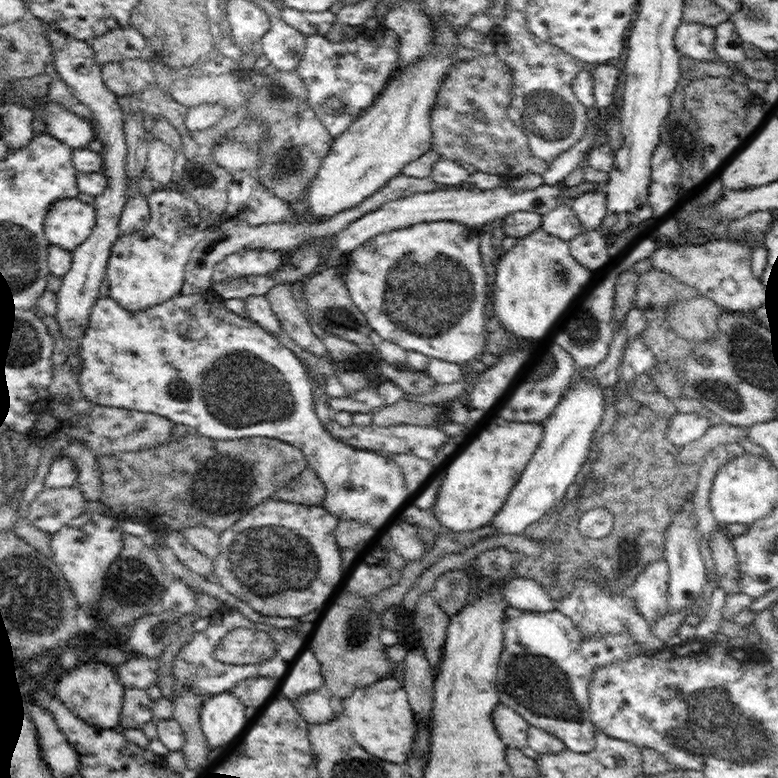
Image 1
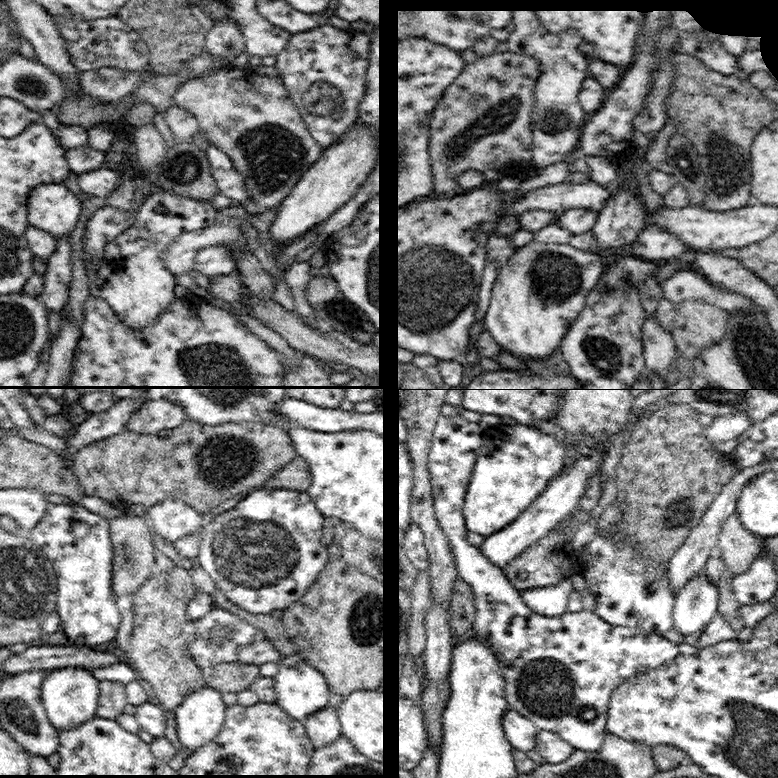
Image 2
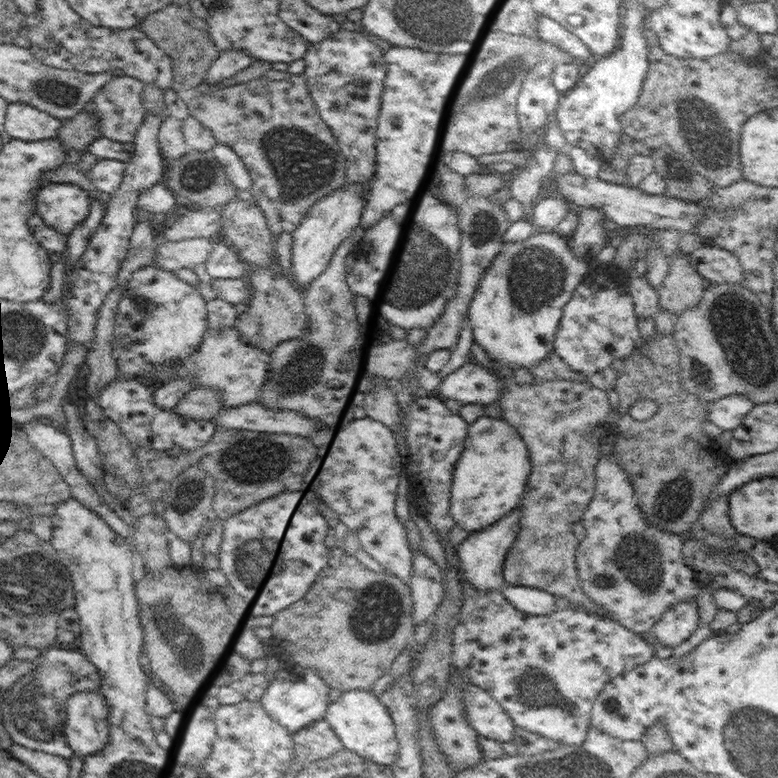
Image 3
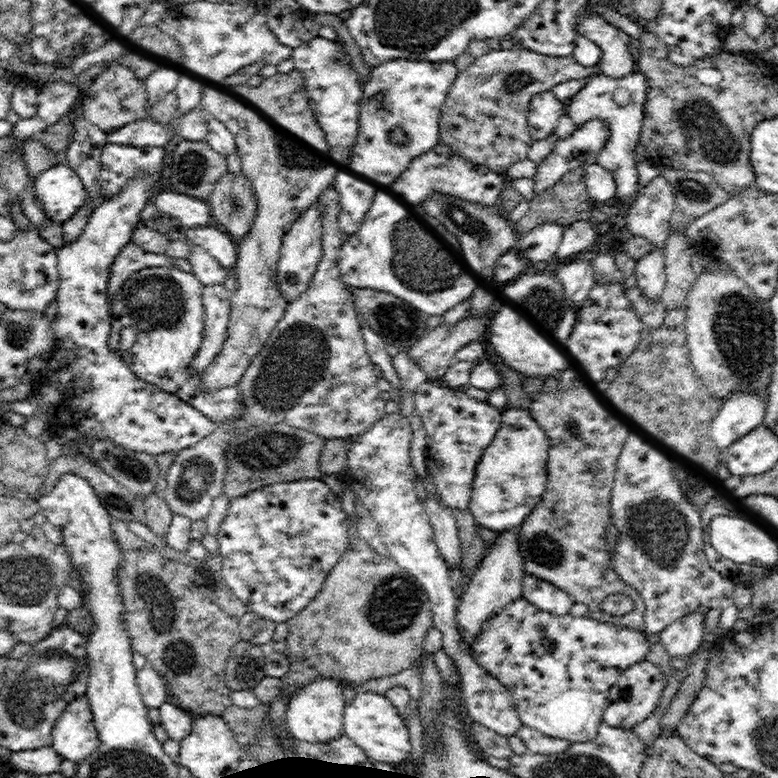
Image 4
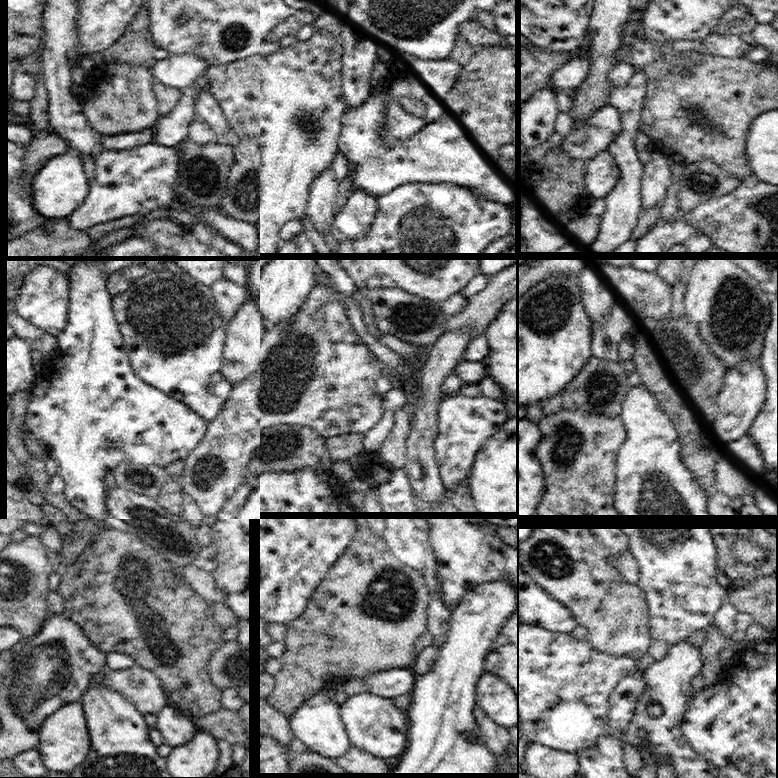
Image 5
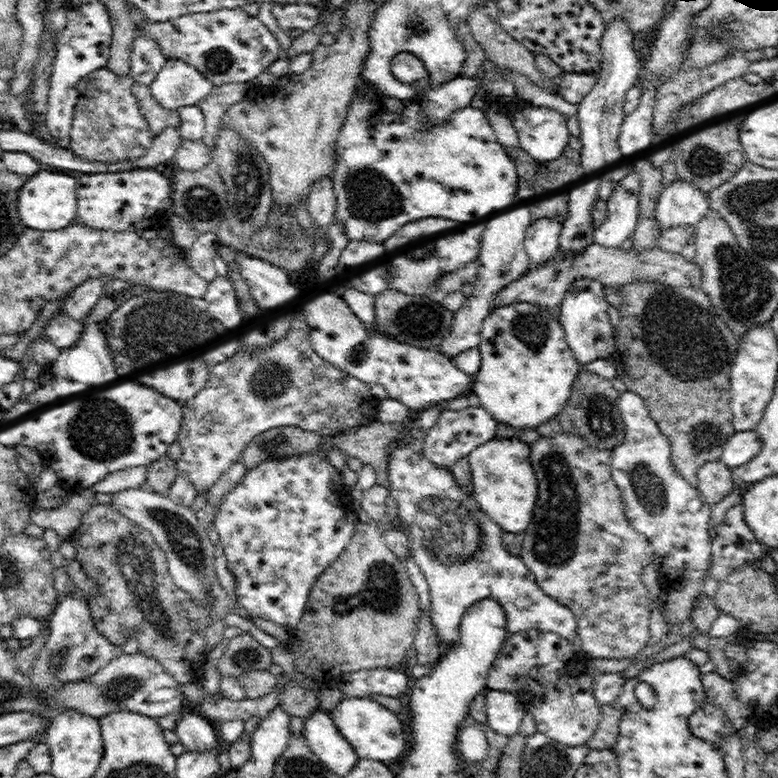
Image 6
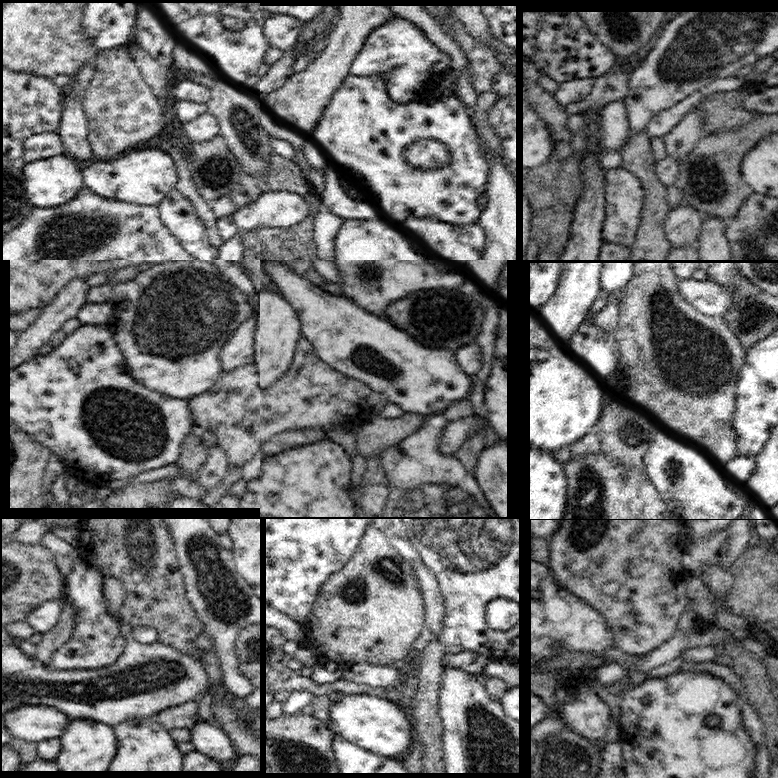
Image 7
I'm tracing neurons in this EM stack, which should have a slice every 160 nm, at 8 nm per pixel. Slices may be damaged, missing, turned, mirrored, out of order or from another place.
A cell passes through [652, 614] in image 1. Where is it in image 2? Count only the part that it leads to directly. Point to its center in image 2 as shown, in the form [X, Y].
[692, 558]

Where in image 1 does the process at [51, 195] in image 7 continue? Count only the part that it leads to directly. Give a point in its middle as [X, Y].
[69, 223]

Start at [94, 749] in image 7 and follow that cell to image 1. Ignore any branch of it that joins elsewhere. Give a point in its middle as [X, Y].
[94, 693]

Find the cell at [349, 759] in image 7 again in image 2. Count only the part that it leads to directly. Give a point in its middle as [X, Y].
[301, 690]

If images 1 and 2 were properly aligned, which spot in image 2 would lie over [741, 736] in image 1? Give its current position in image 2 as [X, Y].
[753, 740]

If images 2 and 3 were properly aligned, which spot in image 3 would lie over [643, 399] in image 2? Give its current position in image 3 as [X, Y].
[625, 394]

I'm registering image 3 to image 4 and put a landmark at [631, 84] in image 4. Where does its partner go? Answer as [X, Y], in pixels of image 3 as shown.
[625, 73]

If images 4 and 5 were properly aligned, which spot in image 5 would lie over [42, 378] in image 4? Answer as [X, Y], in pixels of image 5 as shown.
[48, 382]

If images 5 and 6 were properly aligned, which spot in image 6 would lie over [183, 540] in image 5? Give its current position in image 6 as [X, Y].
[187, 534]

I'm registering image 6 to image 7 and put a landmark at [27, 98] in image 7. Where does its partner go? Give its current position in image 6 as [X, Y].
[17, 118]

